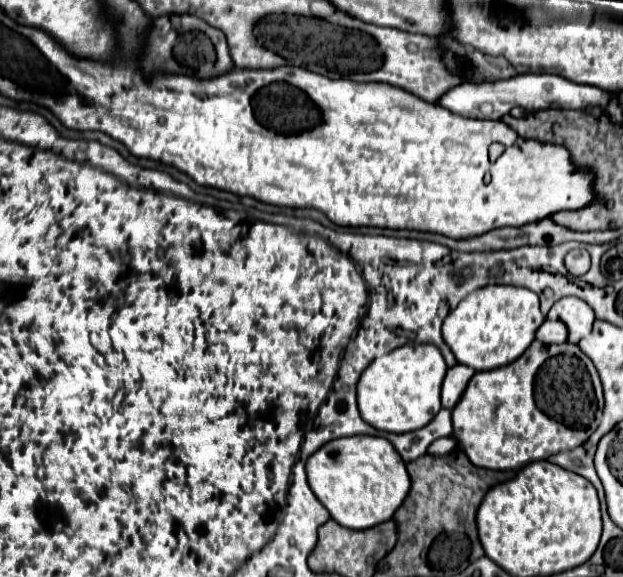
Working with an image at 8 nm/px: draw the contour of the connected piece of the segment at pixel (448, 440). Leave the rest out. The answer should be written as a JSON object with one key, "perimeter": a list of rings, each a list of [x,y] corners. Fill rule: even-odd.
{"perimeter":[[[442,437],[442,439],[436,439],[428,447],[428,453],[432,453],[432,455],[444,455],[444,453],[450,453],[454,447],[456,447],[456,439],[454,437]]]}

